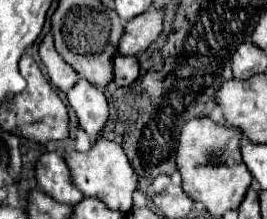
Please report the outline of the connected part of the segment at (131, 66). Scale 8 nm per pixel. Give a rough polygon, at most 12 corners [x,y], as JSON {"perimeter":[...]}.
{"perimeter":[[135,57],[113,59],[113,83],[131,85],[139,75]]}

